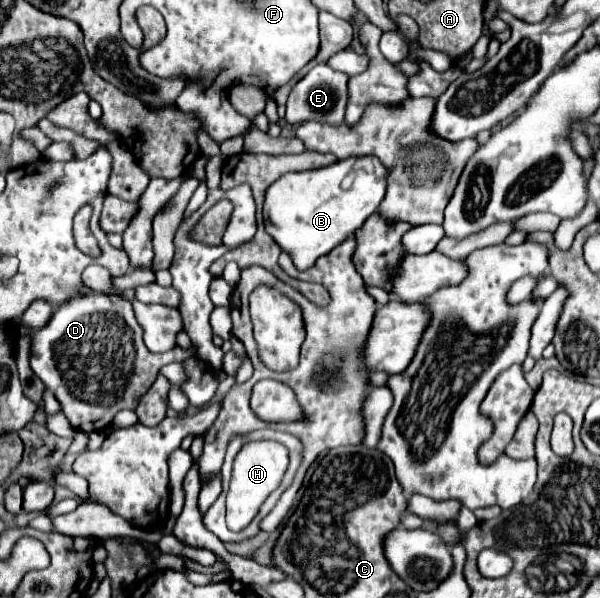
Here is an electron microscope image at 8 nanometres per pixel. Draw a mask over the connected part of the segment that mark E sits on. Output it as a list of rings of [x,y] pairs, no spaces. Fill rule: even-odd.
[[[318,64],[314,66],[302,80],[298,80],[290,96],[286,100],[286,118],[290,124],[302,122],[302,120],[320,120],[328,124],[340,124],[344,120],[344,110],[346,110],[346,82],[344,74],[336,74],[336,70]]]

